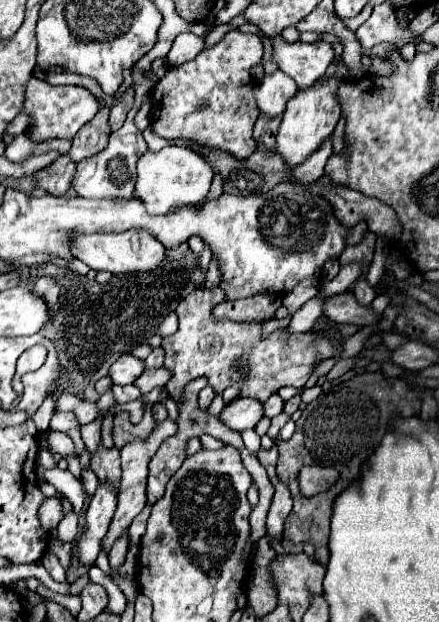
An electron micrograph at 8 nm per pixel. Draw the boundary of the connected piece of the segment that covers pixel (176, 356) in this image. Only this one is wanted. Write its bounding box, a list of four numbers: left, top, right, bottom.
[162,287,342,401]

